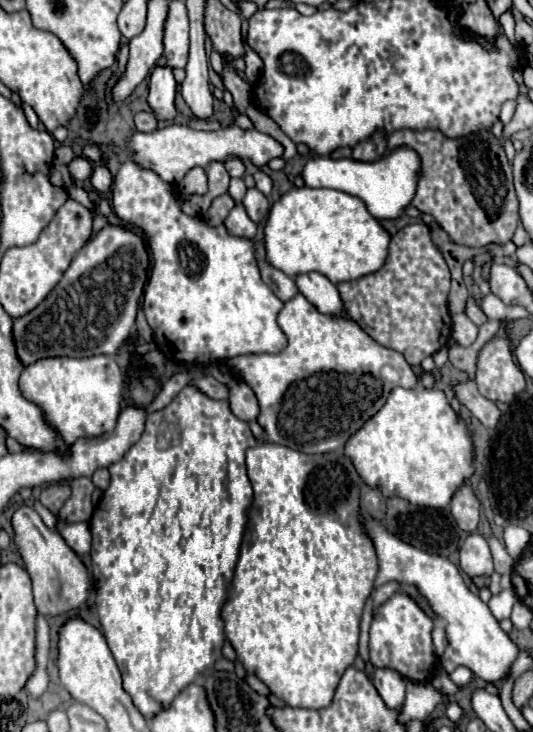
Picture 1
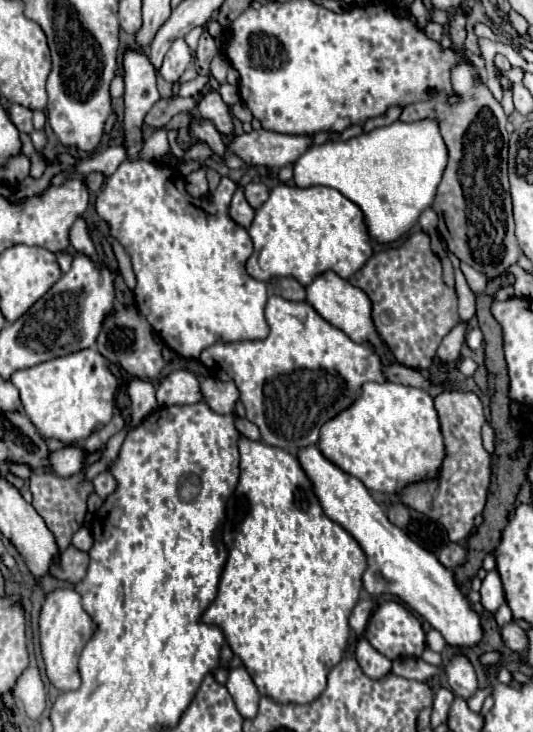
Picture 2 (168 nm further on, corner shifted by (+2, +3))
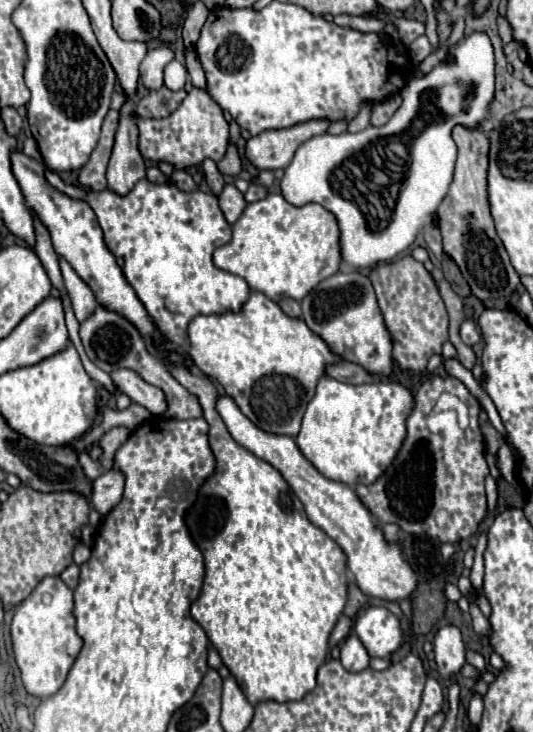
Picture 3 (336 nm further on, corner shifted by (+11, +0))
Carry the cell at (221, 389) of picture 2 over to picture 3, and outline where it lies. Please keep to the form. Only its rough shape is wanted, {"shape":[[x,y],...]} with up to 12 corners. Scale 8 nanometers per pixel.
{"shape":[[97,306],[79,334],[89,360],[159,386],[165,418],[199,418],[193,394],[123,316]]}

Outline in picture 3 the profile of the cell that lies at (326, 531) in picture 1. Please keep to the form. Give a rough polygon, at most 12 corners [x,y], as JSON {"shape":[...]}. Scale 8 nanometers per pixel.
{"shape":[[229,436],[185,512],[191,616],[253,706],[315,688],[347,558]]}

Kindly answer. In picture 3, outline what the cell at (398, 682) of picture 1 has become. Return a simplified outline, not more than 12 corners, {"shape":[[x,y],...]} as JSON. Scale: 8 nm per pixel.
{"shape":[[353,632],[341,644],[349,672],[369,666],[369,654]]}

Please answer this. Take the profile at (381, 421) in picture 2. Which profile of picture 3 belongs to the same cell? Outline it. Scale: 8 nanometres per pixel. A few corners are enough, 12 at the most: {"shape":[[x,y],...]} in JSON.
{"shape":[[321,376],[295,442],[323,476],[371,484],[413,396]]}

